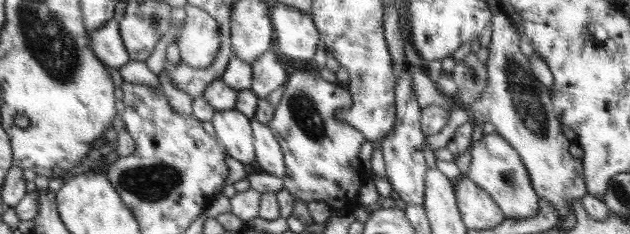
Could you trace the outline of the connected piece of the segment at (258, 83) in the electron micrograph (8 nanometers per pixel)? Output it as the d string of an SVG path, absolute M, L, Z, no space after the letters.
M275 47L268 49L259 56L251 65L253 70L250 90L258 98L266 98L268 94L283 86L286 82L286 70L276 56Z

